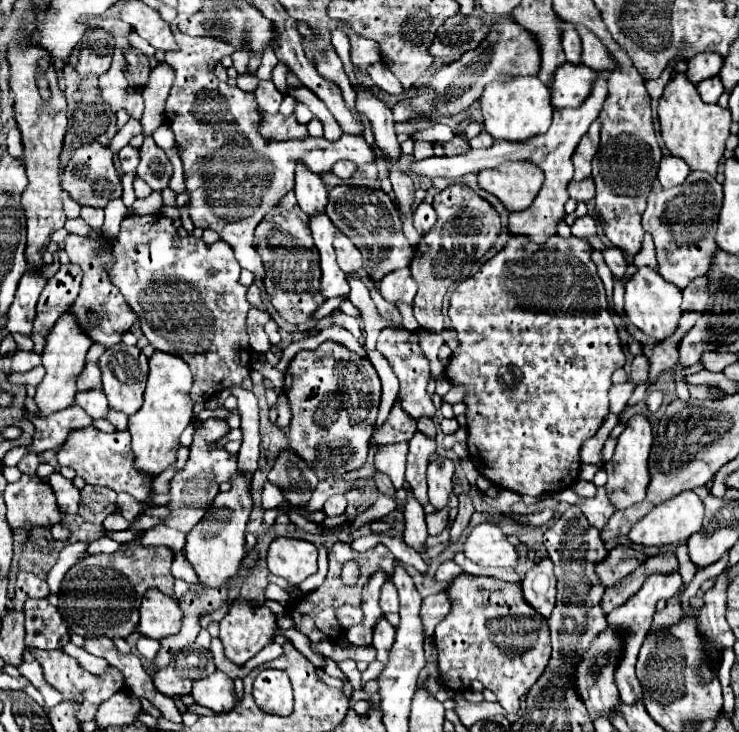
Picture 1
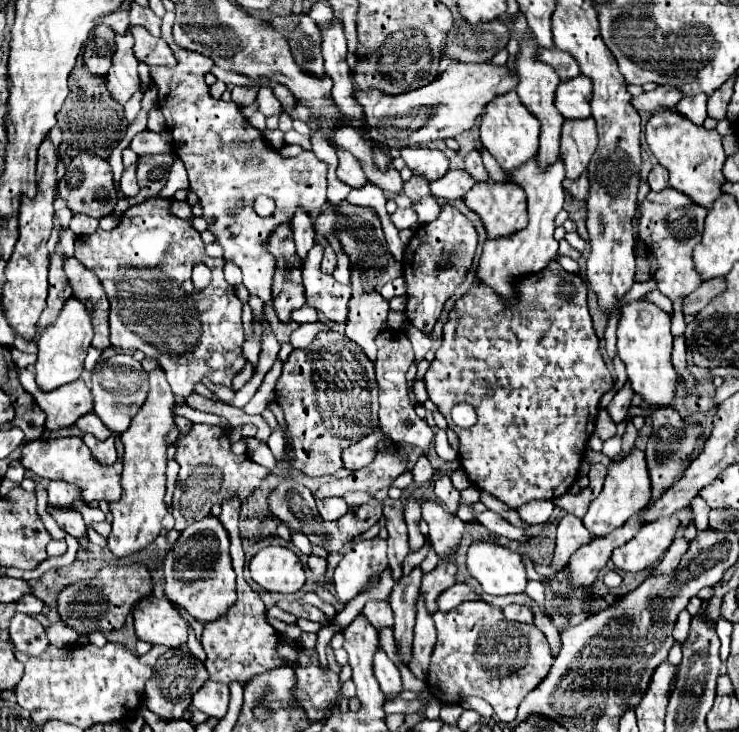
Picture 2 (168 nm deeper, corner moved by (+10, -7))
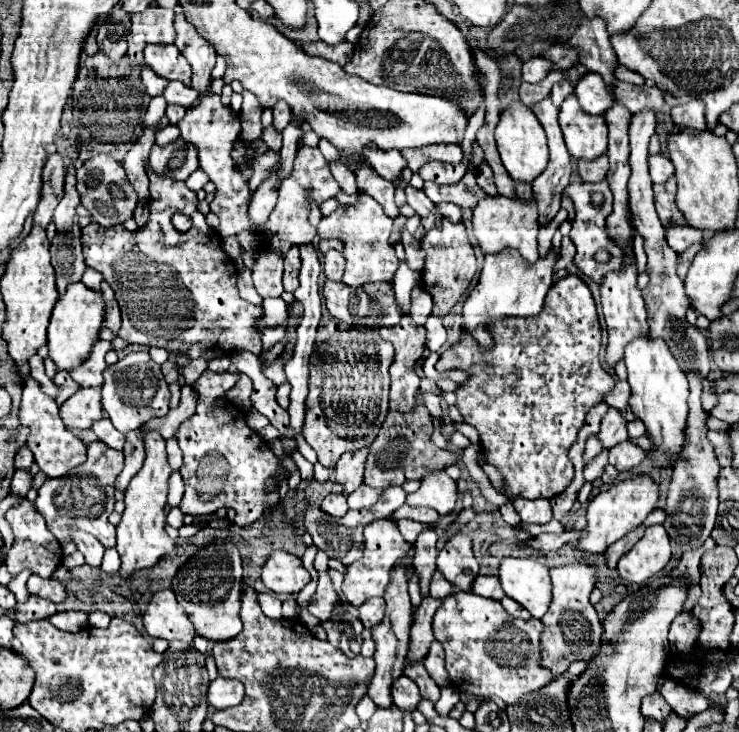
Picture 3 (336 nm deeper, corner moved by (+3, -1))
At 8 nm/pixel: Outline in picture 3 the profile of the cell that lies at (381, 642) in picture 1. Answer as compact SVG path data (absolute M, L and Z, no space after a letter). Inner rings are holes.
M398 676L394 682L392 682L392 698L394 698L394 704L402 710L414 710L418 700L420 700L420 692L418 692L418 686L414 680L410 680L408 676Z

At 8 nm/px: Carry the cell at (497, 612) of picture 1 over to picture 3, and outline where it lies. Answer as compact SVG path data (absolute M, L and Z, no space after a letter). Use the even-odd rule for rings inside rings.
M454 592L442 600L440 610L434 618L434 638L442 642L446 652L446 670L450 674L450 682L458 692L470 692L474 696L484 698L502 698L508 706L514 706L522 700L524 694L536 692L554 680L554 674L540 664L542 660L542 644L540 636L544 624L538 618L518 620L512 618L498 600L482 598L472 592Z

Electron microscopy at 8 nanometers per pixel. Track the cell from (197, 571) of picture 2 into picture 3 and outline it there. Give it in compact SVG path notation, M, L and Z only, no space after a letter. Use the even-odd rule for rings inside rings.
M212 538L210 546L198 550L172 578L172 592L196 628L196 634L210 640L228 640L240 634L240 594L242 562L238 548L228 538Z

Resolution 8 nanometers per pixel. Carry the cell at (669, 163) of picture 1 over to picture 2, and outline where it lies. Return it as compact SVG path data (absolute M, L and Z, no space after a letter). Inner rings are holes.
M659 164L649 172L649 186L653 192L661 192L663 188L669 186L669 172L665 172L665 168L661 168Z

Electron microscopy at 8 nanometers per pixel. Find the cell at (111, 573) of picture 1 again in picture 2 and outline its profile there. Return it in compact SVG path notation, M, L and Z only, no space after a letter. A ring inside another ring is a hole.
M143 564L105 566L97 572L97 578L79 580L73 586L65 588L59 594L57 608L61 620L71 628L75 628L79 634L89 634L93 630L113 632L125 624L127 614L131 612L135 602L139 602L143 596L153 594L151 590L153 590L153 580Z

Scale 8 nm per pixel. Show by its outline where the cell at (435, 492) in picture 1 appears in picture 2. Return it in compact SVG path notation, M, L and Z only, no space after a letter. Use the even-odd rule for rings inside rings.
M423 502L423 520L429 524L429 538L437 556L445 556L445 552L457 552L465 524L443 506L435 502Z

